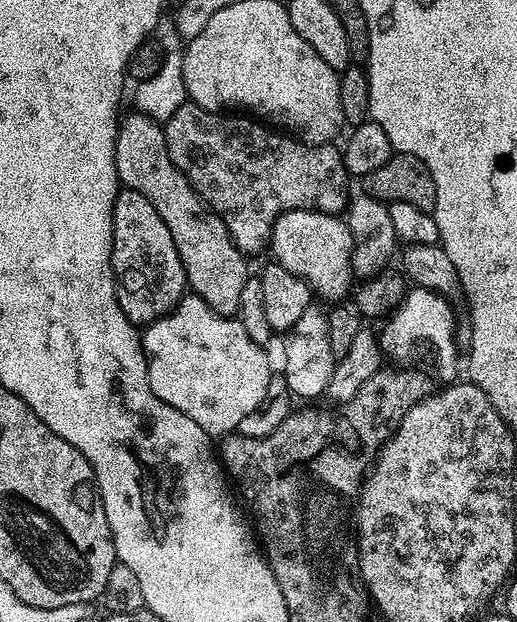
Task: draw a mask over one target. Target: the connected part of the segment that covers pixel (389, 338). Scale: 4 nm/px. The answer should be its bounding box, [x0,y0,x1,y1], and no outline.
[380,288,458,370]

